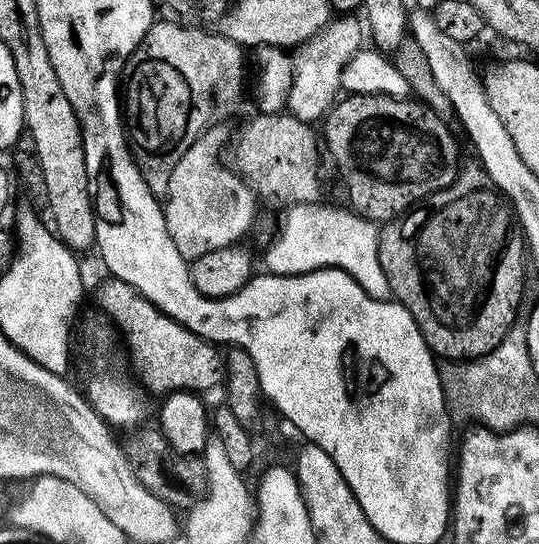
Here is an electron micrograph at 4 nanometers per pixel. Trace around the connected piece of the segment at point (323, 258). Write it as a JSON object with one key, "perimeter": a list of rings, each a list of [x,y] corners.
{"perimeter":[[[296,203],[286,210],[281,233],[268,244],[264,268],[273,275],[303,275],[323,267],[337,267],[349,273],[374,299],[388,298],[393,287],[388,272],[381,269],[379,231],[374,222],[347,209],[317,204]]]}

